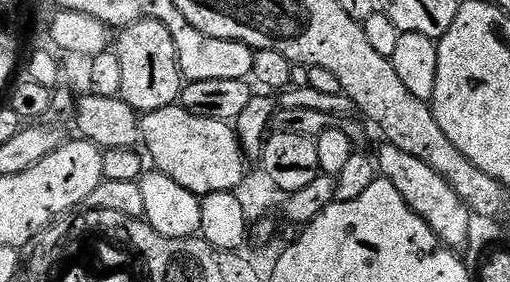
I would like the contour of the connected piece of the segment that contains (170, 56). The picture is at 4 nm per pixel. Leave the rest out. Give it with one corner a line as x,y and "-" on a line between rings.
149,18
135,22
133,26
125,26
119,31
120,39
114,46
114,52
118,56
118,64
122,64
122,88
119,97
126,104
130,104
137,112
147,112
177,105
182,89
182,75
180,73
180,61
176,58
176,45
170,36
170,32
160,22

